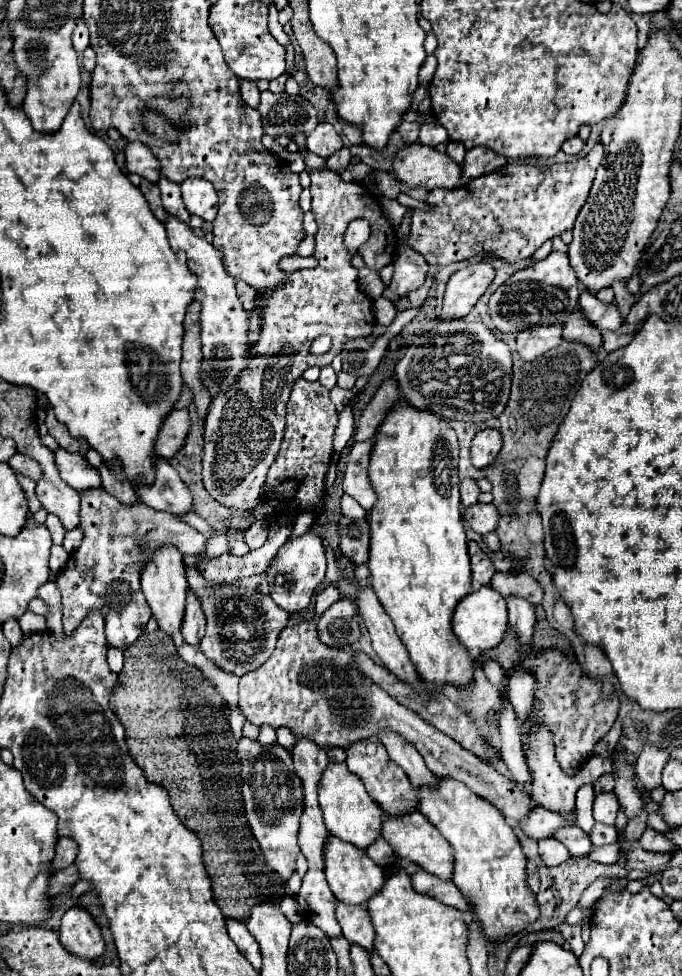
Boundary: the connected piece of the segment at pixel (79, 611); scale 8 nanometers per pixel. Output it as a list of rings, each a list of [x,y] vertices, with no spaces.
[[[105,489],[81,493],[79,517],[79,529],[85,535],[83,543],[55,579],[63,595],[63,631],[65,635],[71,635],[89,611],[99,609],[105,617],[107,643],[127,649],[145,631],[145,625],[151,619],[151,609],[139,587],[139,575],[149,555],[161,545],[173,545],[183,555],[199,555],[205,551],[207,537],[179,521],[175,515],[155,511],[139,501],[131,507],[123,507],[123,503],[115,501],[113,495],[107,495]]]

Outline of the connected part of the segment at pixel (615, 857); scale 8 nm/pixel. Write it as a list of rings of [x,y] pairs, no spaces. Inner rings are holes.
[[[605,845],[605,847],[593,847],[593,851],[589,853],[589,859],[599,861],[599,863],[617,863],[619,861],[619,845]]]

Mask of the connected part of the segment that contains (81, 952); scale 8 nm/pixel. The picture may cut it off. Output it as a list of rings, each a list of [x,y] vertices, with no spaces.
[[[71,907],[61,921],[61,945],[81,959],[97,959],[105,951],[105,941],[93,917],[81,907]]]

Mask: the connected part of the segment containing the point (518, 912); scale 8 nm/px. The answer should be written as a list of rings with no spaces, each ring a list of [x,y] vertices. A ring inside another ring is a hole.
[[[451,777],[435,779],[435,785],[415,787],[419,795],[417,807],[453,847],[453,883],[469,895],[475,911],[473,915],[481,923],[489,943],[505,941],[539,917],[539,905],[535,903],[533,891],[527,887],[527,857],[523,855],[511,825],[491,803],[475,795],[461,781]]]

